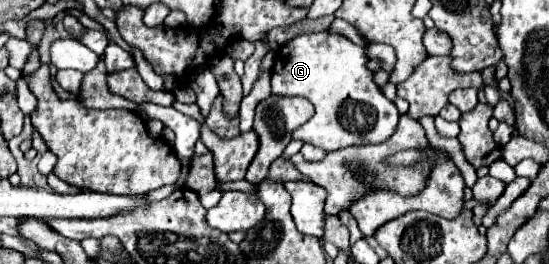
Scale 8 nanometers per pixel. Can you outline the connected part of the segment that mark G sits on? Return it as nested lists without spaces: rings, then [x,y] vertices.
[[[330,30],[294,36],[276,50],[272,94],[304,96],[316,108],[316,114],[294,130],[292,140],[302,140],[332,152],[346,146],[380,144],[394,134],[400,114],[394,102],[390,102],[374,82],[374,72],[368,68],[368,62],[366,46],[358,46]]]

